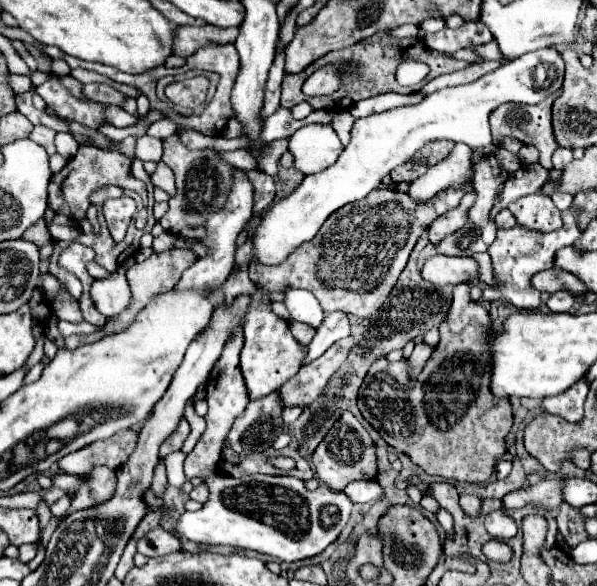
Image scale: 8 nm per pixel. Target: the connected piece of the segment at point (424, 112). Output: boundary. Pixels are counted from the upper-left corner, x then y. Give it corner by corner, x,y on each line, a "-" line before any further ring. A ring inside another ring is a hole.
554,48
548,50
534,50
528,52
512,62
502,64
498,70
478,78
476,82
470,84
462,84
456,88
444,88
438,90
430,96
424,98
424,102
416,104
416,106
402,106
402,108
394,108
382,114
372,114
366,118
358,118
354,128
352,128
352,140
350,144
344,148
344,152
340,154
340,158
326,170
304,176
304,180
300,182
300,186
286,198
282,198
280,202
276,202
274,206
270,206
264,216
260,218
258,226
252,232
252,260
256,264
264,264
264,266
278,266
282,264
282,260
286,260
300,244
312,240
316,236
316,232
320,230
320,226
326,222
326,218
336,212
338,208
352,204
352,202
360,202
362,198
366,198
372,190
378,188
380,180
392,172
392,168
402,166
406,162
410,162
416,154
418,148
422,148
426,142
430,140
452,140
452,142
464,142
468,144
476,154
486,156
488,152
492,152
494,148
494,140
490,134
490,124
488,124
488,116
490,112
506,102
514,102
514,104
538,104
542,102
546,96
550,96
552,92
560,90
564,82
564,66
562,66
562,58
560,52
-
536,68
544,68
546,74
544,76
536,76

